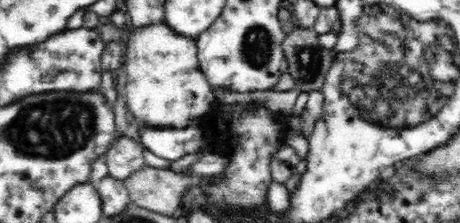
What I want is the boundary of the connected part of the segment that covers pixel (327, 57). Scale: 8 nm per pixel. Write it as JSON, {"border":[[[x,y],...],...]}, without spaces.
{"border":[[[312,28],[294,29],[282,47],[296,88],[300,92],[319,91],[332,65],[333,50],[319,44],[319,35]]]}

